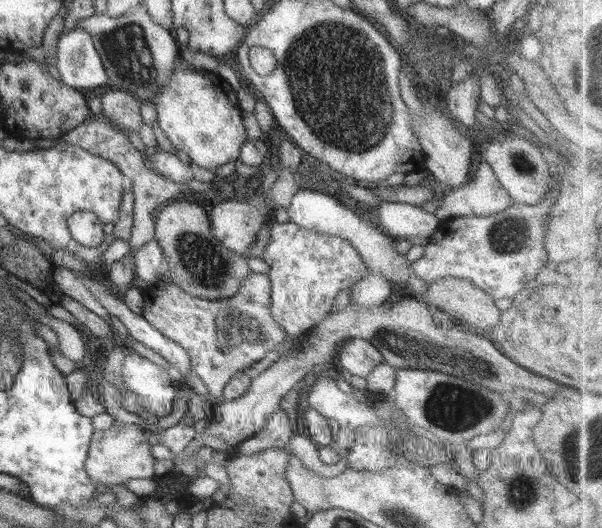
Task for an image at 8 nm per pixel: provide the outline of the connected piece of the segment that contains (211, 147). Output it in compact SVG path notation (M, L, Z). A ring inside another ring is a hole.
M179 56L175 64L176 71L171 75L170 83L153 102L157 108L157 121L177 150L185 152L193 163L216 174L217 167L238 160L241 145L249 140L236 90L220 75L185 67Z

